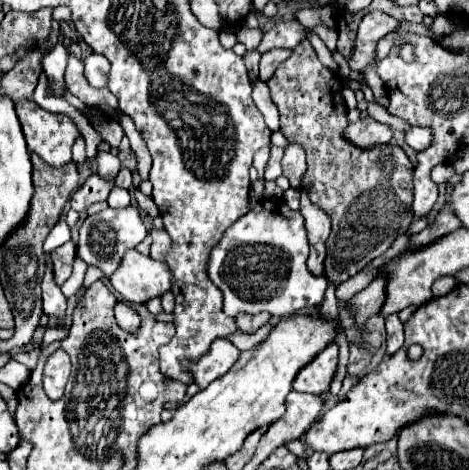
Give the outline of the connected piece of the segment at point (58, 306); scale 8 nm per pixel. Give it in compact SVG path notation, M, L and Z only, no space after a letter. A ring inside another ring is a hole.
M49 265L45 269L45 277L41 281L41 287L43 287L43 309L45 309L45 313L51 317L63 317L65 307L67 307L67 299L61 293L59 285L53 281L53 269Z

